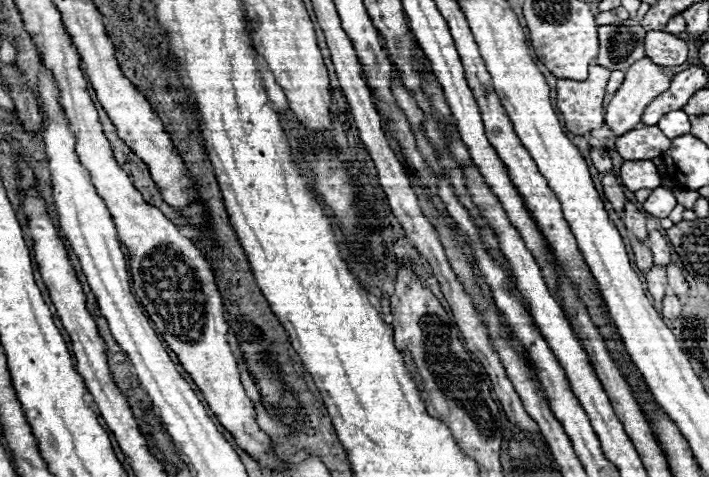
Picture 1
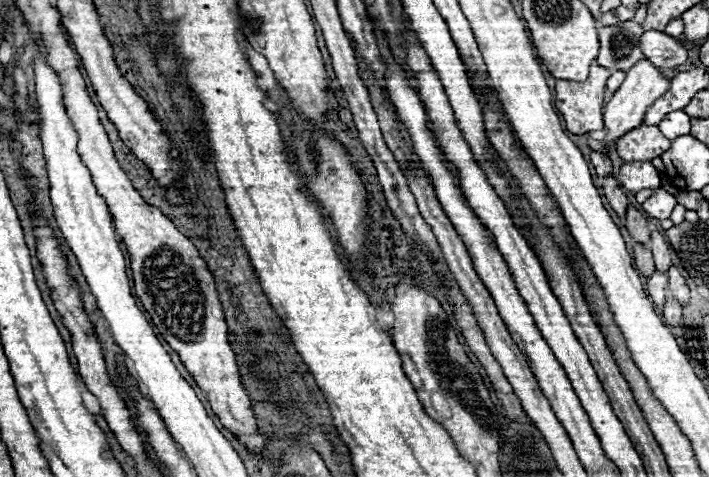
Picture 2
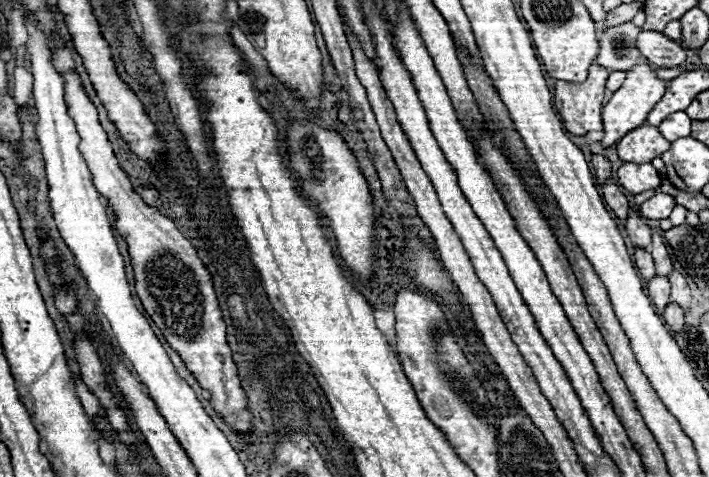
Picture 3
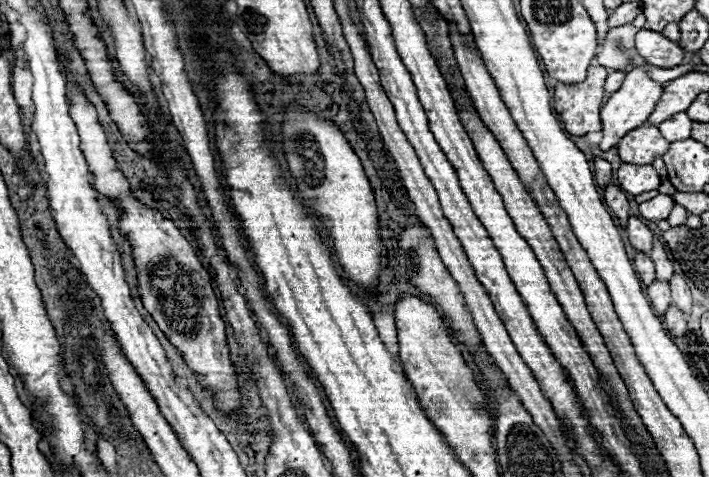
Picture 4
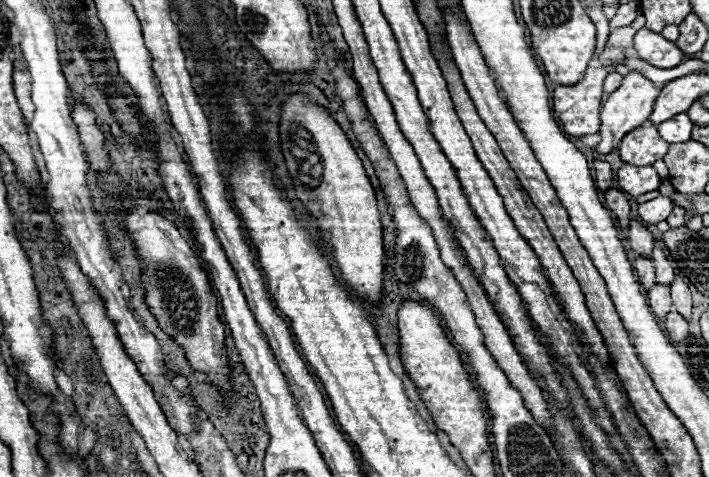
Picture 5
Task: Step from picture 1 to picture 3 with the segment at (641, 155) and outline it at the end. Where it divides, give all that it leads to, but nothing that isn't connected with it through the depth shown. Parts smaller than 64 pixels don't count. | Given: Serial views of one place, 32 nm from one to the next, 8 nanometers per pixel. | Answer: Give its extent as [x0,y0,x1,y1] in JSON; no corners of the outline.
[616,126,670,164]

